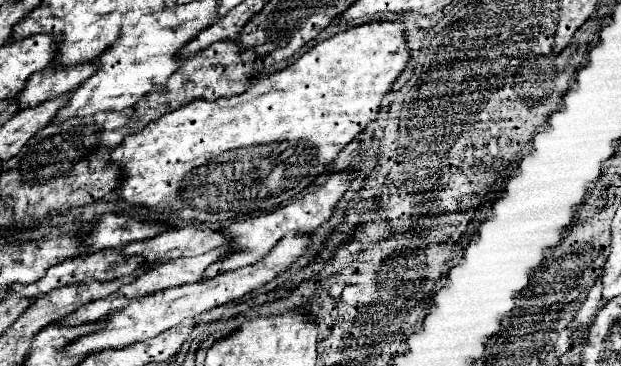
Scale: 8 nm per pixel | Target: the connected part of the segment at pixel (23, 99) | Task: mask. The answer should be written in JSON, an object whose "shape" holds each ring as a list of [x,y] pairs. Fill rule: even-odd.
{"shape":[[[81,63],[75,67],[49,65],[45,71],[31,75],[29,83],[25,83],[23,91],[17,97],[19,109],[33,107],[37,103],[43,103],[45,99],[69,93],[69,89],[77,89],[77,85],[85,81],[89,73],[93,73],[93,63]]]}

